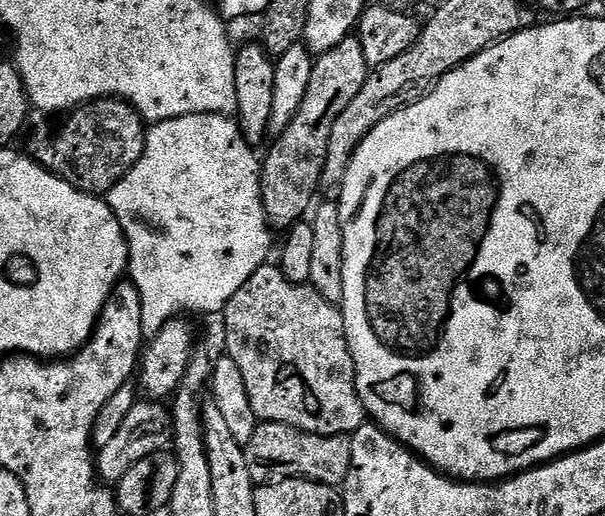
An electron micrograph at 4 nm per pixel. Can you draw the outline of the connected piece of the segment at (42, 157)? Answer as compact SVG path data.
M98 98L95 102L87 102L84 106L76 107L66 118L69 119L54 134L47 135L34 150L31 150L32 157L46 170L59 175L64 182L71 183L77 190L98 196L108 195L113 186L122 182L127 172L131 172L131 168L143 156L147 133L146 120L128 102L115 98Z

